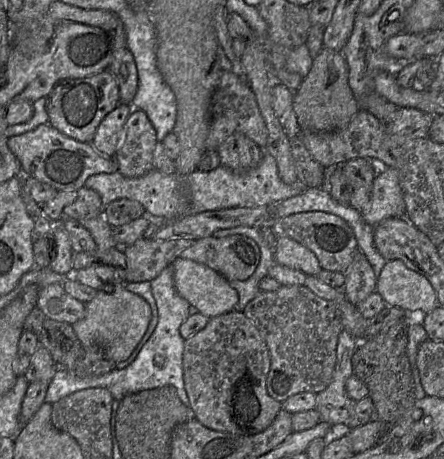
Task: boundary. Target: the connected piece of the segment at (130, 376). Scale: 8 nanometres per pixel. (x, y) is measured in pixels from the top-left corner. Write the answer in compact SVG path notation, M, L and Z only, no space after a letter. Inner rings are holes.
M171 265L166 267L150 284L158 309L158 323L152 335L138 353L136 359L123 369L114 369L106 375L89 378L77 377L69 373L68 370L57 367L50 381L44 402L54 404L65 396L87 388L100 387L108 389L113 399L121 400L129 393L165 385L173 385L182 403L190 407L183 377L183 350L185 339L180 334L181 324L189 317L190 304L179 295L175 288Z

